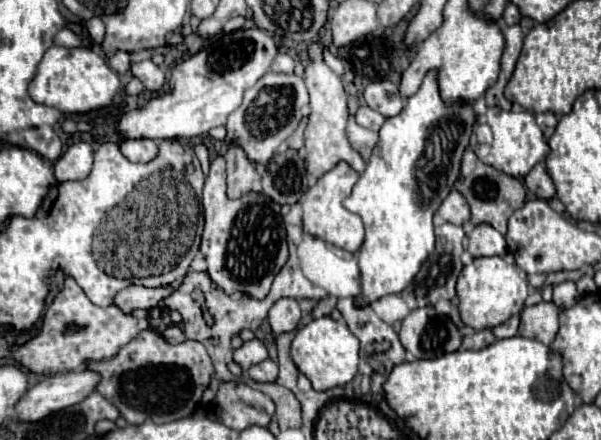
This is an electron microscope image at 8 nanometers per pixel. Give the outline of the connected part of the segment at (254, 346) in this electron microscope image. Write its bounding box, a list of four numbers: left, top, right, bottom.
[233,338,267,370]

